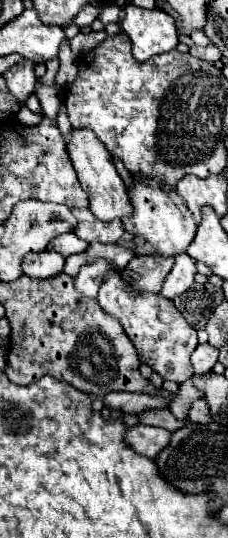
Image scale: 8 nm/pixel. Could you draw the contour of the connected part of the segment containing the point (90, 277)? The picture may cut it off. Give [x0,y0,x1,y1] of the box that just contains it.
[74,259,114,299]

